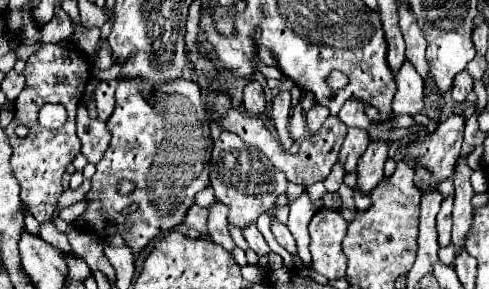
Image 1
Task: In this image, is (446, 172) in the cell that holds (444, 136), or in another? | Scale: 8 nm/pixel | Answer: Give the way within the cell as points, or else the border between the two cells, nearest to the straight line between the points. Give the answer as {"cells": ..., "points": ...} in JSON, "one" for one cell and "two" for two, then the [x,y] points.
{"cells":"one","points":[[436,164],[442,172]]}

